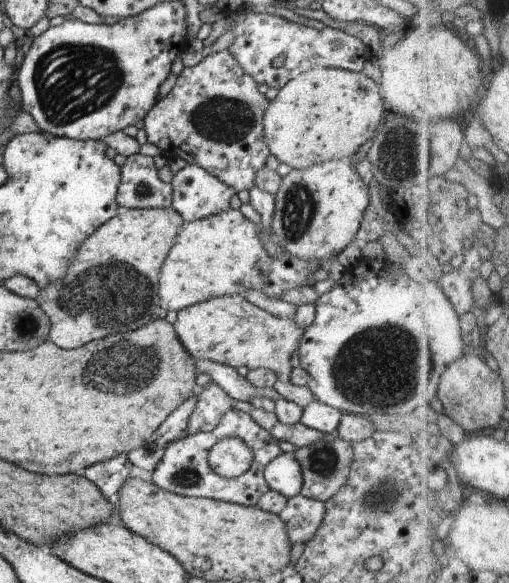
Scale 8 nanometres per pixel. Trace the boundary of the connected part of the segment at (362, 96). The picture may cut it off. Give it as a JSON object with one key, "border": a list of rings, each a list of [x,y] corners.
{"border":[[[320,68],[301,74],[278,90],[276,98],[270,101],[263,116],[264,140],[279,162],[293,169],[306,169],[321,162],[349,159],[369,138],[374,138],[384,117],[385,104],[378,81],[362,72]]]}

